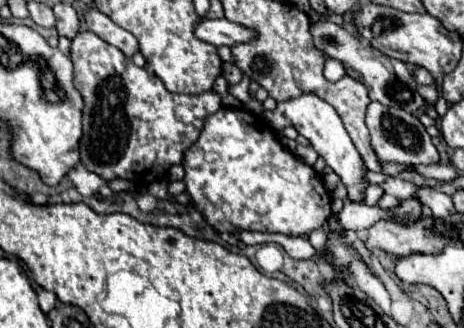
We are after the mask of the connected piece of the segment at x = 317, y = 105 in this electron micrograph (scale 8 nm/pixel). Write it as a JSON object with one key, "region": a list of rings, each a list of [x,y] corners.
{"region":[[[302,94],[300,98],[280,102],[272,112],[266,112],[266,118],[268,118],[268,122],[272,124],[274,130],[282,130],[286,126],[294,126],[298,130],[298,134],[306,136],[312,142],[314,150],[340,176],[342,184],[348,190],[348,200],[352,200],[352,202],[364,202],[366,188],[370,186],[370,182],[366,178],[364,160],[362,160],[360,152],[356,150],[356,146],[352,144],[352,140],[350,140],[350,136],[348,136],[342,120],[340,120],[340,116],[336,114],[336,110],[328,102],[320,100],[314,94]]]}

